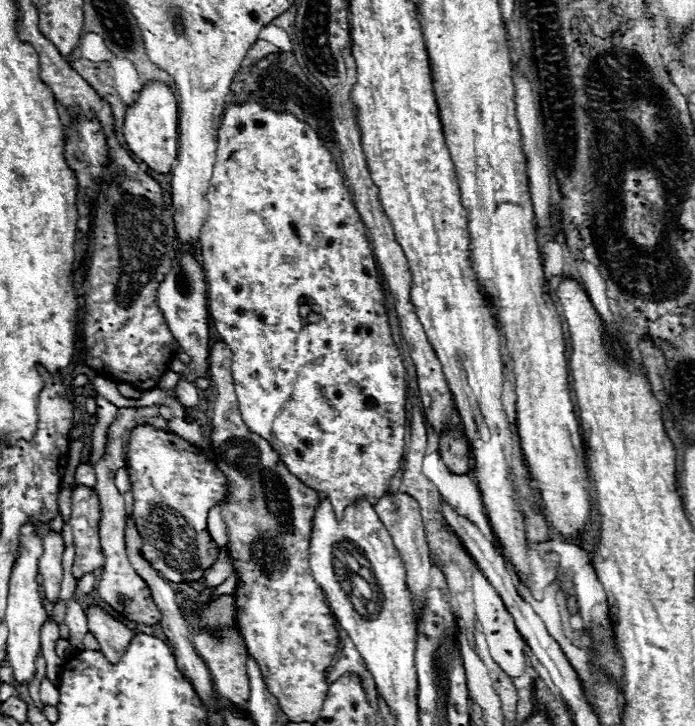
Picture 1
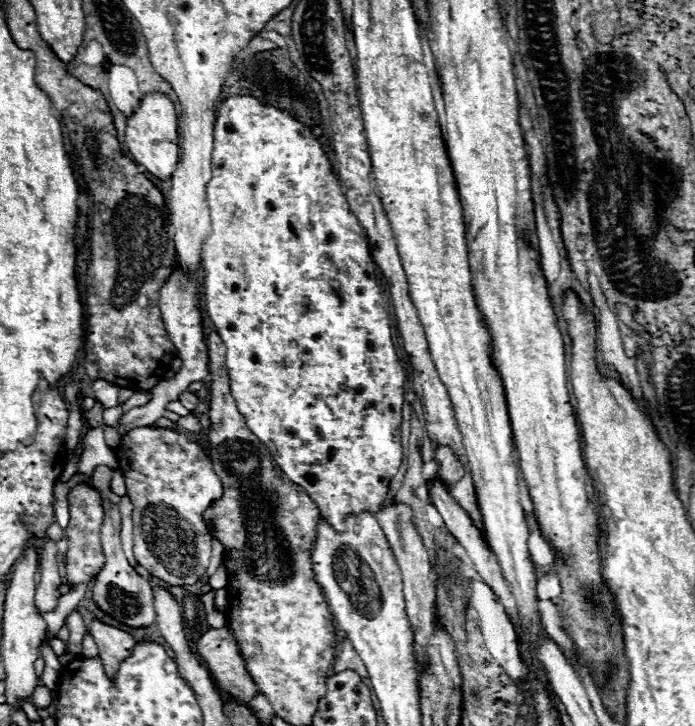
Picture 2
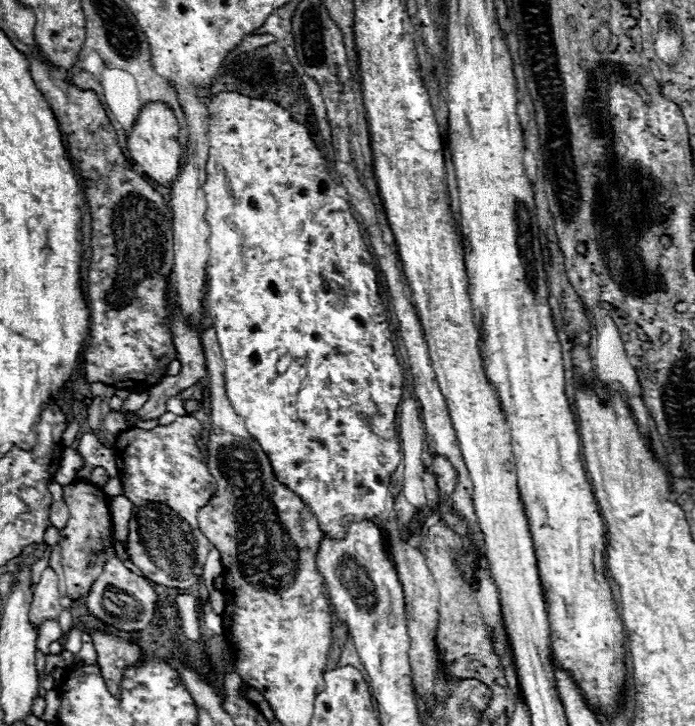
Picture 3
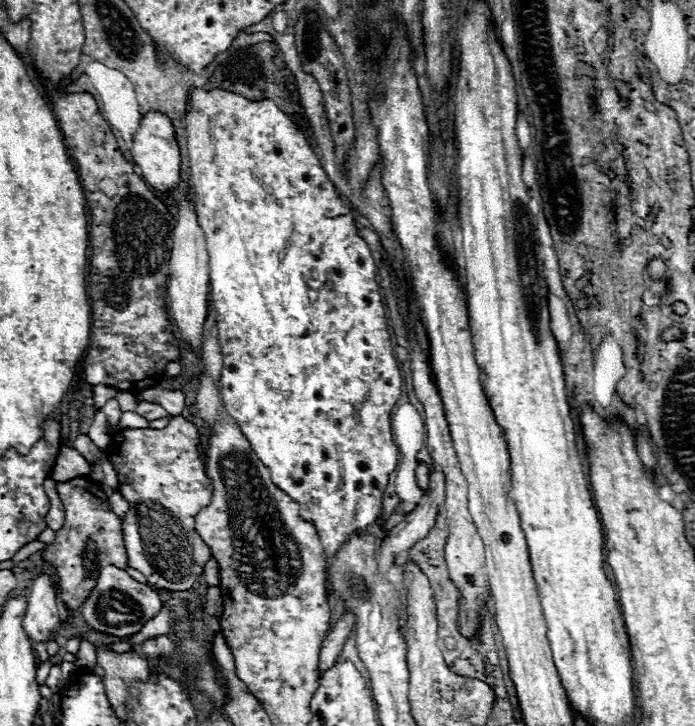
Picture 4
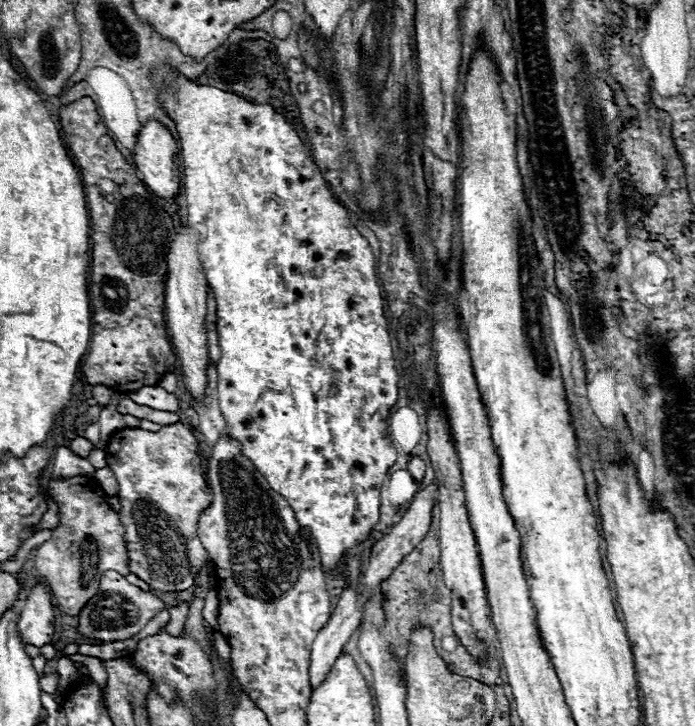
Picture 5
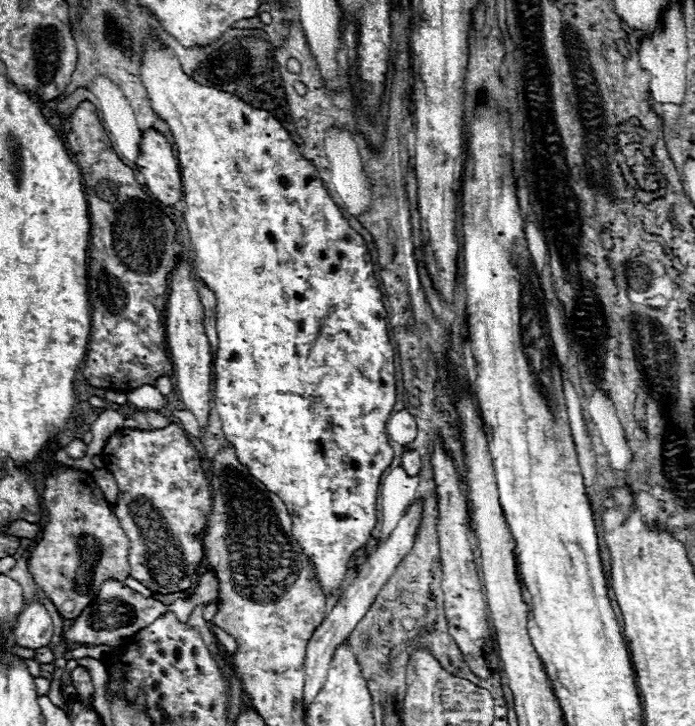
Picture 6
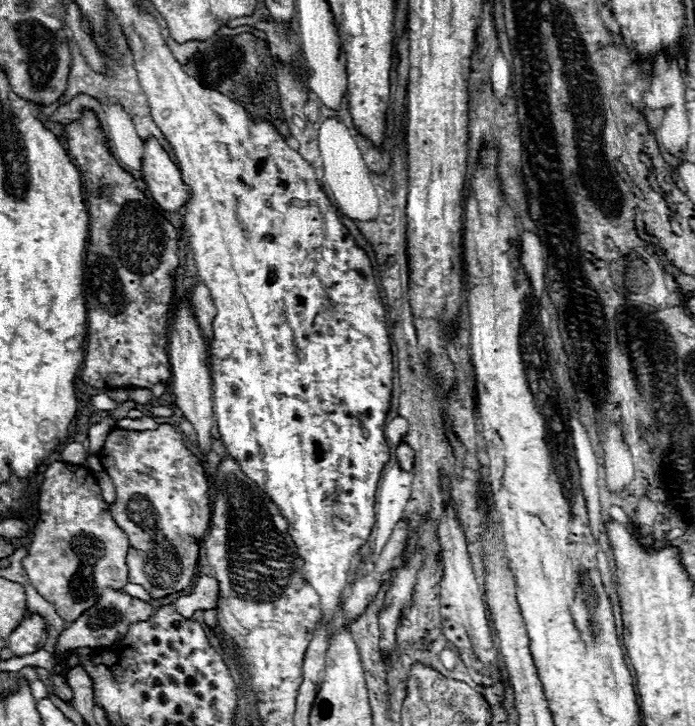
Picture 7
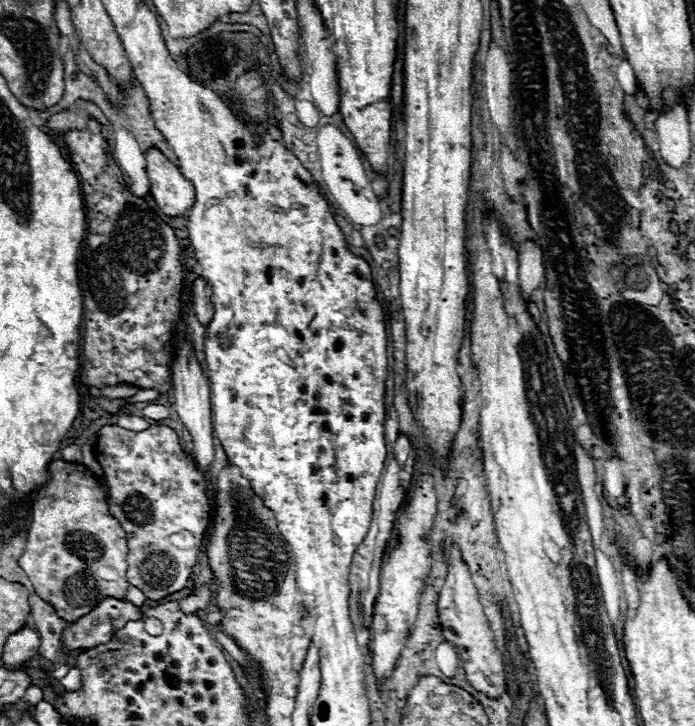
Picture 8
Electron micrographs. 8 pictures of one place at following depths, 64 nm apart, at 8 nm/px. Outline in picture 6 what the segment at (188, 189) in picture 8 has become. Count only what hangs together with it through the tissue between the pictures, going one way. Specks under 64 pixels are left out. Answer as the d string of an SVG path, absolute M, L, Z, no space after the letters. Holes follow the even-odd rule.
M152 128L148 132L142 134L142 146L140 146L140 160L136 162L138 172L144 176L146 188L156 196L156 200L160 200L164 206L174 206L176 202L182 200L182 180L180 180L180 166L178 160L174 156L172 146L166 142L164 136L160 136L158 132L152 132Z

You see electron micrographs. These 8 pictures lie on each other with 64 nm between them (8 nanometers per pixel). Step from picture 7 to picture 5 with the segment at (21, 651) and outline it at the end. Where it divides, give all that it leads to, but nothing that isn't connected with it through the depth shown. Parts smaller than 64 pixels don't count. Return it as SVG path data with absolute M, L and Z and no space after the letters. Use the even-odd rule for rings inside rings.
M38 584L28 594L20 612L18 632L24 644L42 648L52 642L54 612L52 612L52 602L50 602L50 592L44 584Z

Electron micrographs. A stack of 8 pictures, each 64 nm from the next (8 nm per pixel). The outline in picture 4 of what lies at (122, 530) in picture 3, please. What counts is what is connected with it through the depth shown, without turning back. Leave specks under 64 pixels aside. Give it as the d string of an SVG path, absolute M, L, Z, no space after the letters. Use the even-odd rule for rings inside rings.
M116 492L116 494L112 494L110 498L108 498L108 502L110 502L110 508L112 508L112 512L118 516L118 518L122 518L124 514L126 514L126 510L128 510L128 502Z

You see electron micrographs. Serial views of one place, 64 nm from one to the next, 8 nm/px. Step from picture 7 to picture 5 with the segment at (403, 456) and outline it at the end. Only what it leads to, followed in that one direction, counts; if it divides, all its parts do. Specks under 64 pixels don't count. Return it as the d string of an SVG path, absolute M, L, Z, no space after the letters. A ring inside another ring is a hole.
M410 456L410 460L408 460L408 472L412 474L412 478L416 478L416 480L422 480L422 476L424 476L424 470L426 470L426 464L424 464L424 460L420 460L418 456Z

